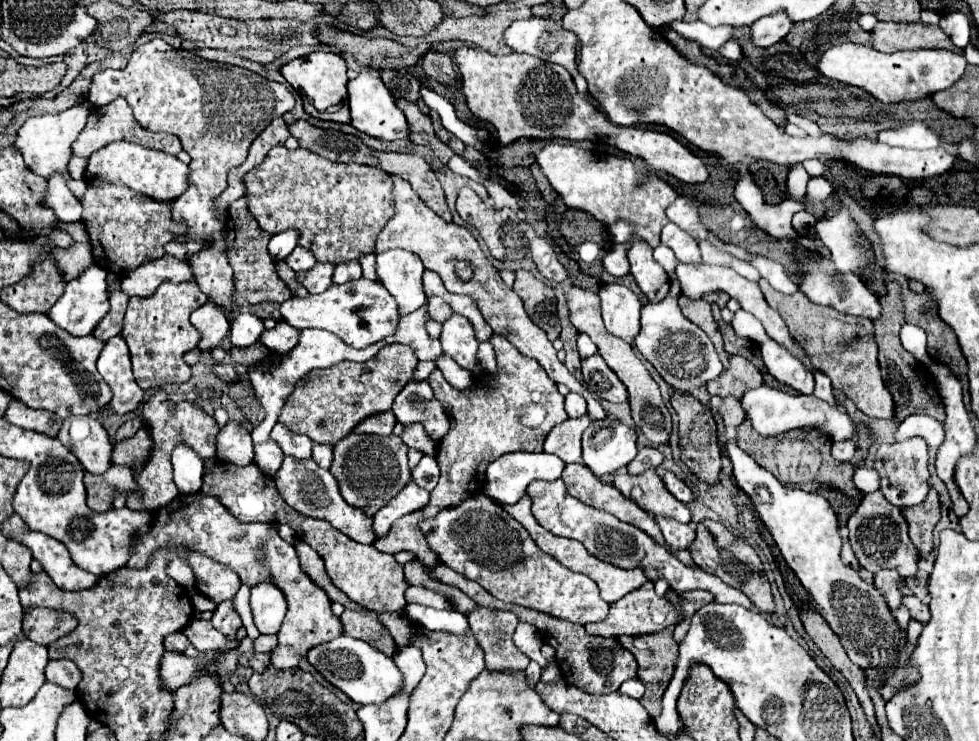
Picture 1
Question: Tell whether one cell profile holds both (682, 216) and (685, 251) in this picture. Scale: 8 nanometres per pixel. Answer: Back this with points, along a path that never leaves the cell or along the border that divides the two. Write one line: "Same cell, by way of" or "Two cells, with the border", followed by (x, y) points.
Two cells, with the border (669, 222), (673, 222), (684, 232), (688, 232), (698, 243)

